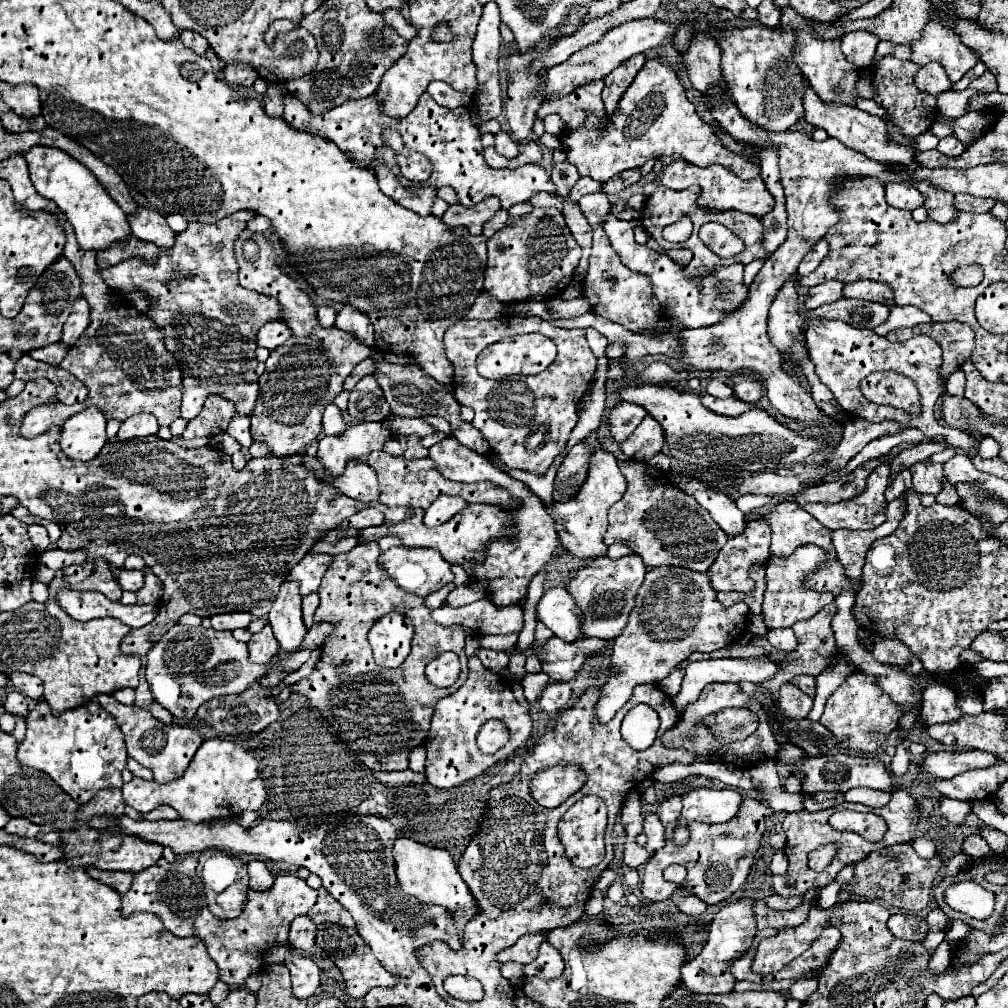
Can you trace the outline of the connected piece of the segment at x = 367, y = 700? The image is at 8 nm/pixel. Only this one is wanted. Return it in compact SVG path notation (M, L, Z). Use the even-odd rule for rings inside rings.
M374 541L360 543L354 551L342 555L342 611L334 601L324 601L322 607L318 607L314 619L330 619L334 631L324 639L320 649L322 657L312 675L300 679L290 689L292 693L306 697L310 707L324 715L324 719L336 729L338 737L348 745L350 753L354 753L368 769L404 771L408 769L410 751L422 745L428 737L436 701L458 691L468 677L464 655L466 637L460 625L438 625L430 617L430 609L424 605L422 597L398 589L398 585L378 567L378 555L380 549ZM390 611L410 611L410 619L416 627L412 657L406 657L398 669L378 667L368 643L370 627ZM444 651L458 653L462 661L462 675L456 685L448 689L434 687L424 675L426 665Z

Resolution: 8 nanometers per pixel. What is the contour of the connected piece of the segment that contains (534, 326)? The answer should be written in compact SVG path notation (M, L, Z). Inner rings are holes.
M504 315L492 321L456 321L444 335L448 361L454 365L454 397L460 405L474 409L472 425L484 435L492 451L500 455L508 467L524 469L534 475L544 475L558 455L562 455L570 431L578 421L578 407L584 391L596 371L596 357L588 347L586 331L560 329L540 317ZM542 333L552 337L558 355L554 363L538 375L516 375L498 381L484 379L476 373L476 357L480 351L502 337Z

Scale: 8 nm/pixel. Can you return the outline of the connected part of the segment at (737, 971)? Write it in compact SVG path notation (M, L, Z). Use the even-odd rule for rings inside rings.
M752 951L746 957L742 957L742 959L738 959L738 961L732 963L732 975L738 981L754 981L754 983L760 983L760 979L764 979L764 975L754 973L750 969L750 965L752 965Z

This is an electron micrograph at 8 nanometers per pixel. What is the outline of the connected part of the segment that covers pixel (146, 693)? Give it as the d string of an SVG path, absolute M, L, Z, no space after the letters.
M142 665L142 671L140 671L140 685L136 687L136 705L142 707L142 709L148 709L148 705L152 703L152 693L150 693L150 685L148 681L144 679L144 665Z

